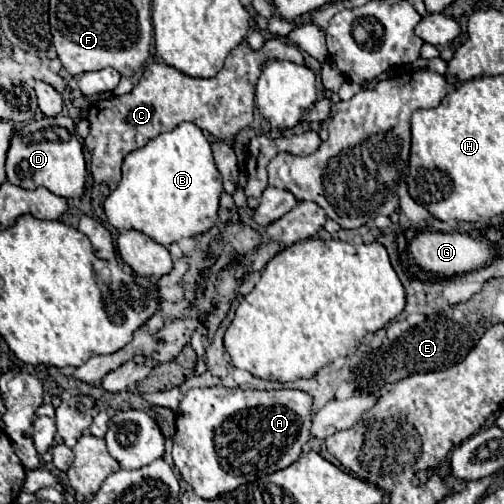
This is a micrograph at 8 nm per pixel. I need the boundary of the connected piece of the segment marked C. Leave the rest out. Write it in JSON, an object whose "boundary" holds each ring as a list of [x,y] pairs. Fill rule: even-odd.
{"boundary":[[[269,38],[259,52],[249,50],[247,42],[241,42],[229,52],[225,66],[217,72],[217,76],[207,80],[185,76],[163,62],[149,62],[139,84],[129,94],[95,102],[87,112],[91,132],[83,144],[91,154],[93,180],[97,184],[119,182],[119,170],[125,154],[145,146],[157,134],[173,130],[179,122],[193,122],[217,140],[231,140],[253,120],[253,88],[265,60],[291,60],[295,64],[303,64],[303,52],[283,38]]]}

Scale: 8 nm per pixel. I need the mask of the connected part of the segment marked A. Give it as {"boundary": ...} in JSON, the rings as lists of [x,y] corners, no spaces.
{"boundary":[[[191,388],[179,402],[177,430],[173,434],[173,462],[179,468],[183,480],[201,496],[217,498],[245,482],[253,482],[261,476],[269,476],[277,470],[293,464],[303,444],[309,442],[313,398],[301,390],[241,390],[241,388]]]}

